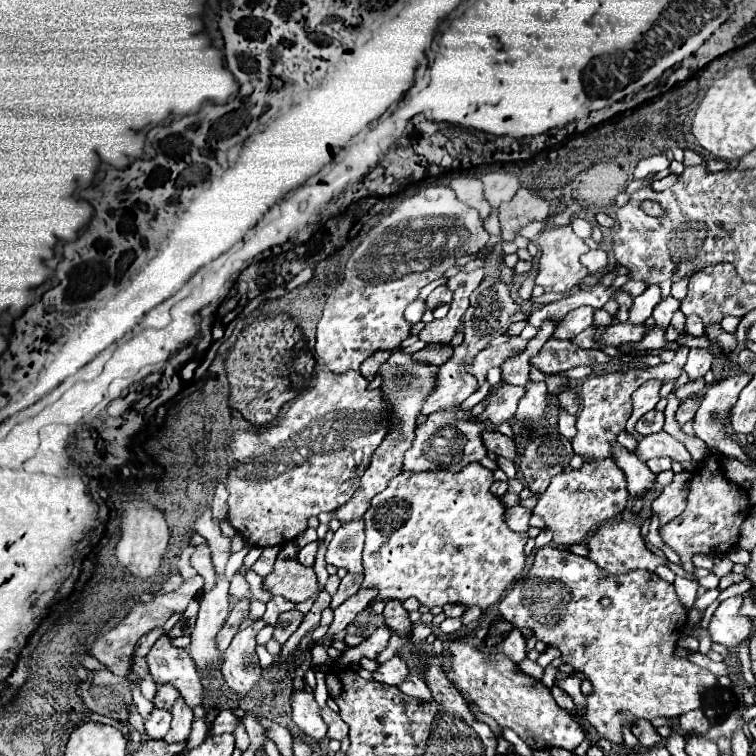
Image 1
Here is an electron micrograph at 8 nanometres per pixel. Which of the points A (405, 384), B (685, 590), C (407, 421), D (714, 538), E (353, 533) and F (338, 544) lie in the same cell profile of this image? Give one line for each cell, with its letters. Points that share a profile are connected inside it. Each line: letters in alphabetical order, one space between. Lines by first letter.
A C
B
D
E F

